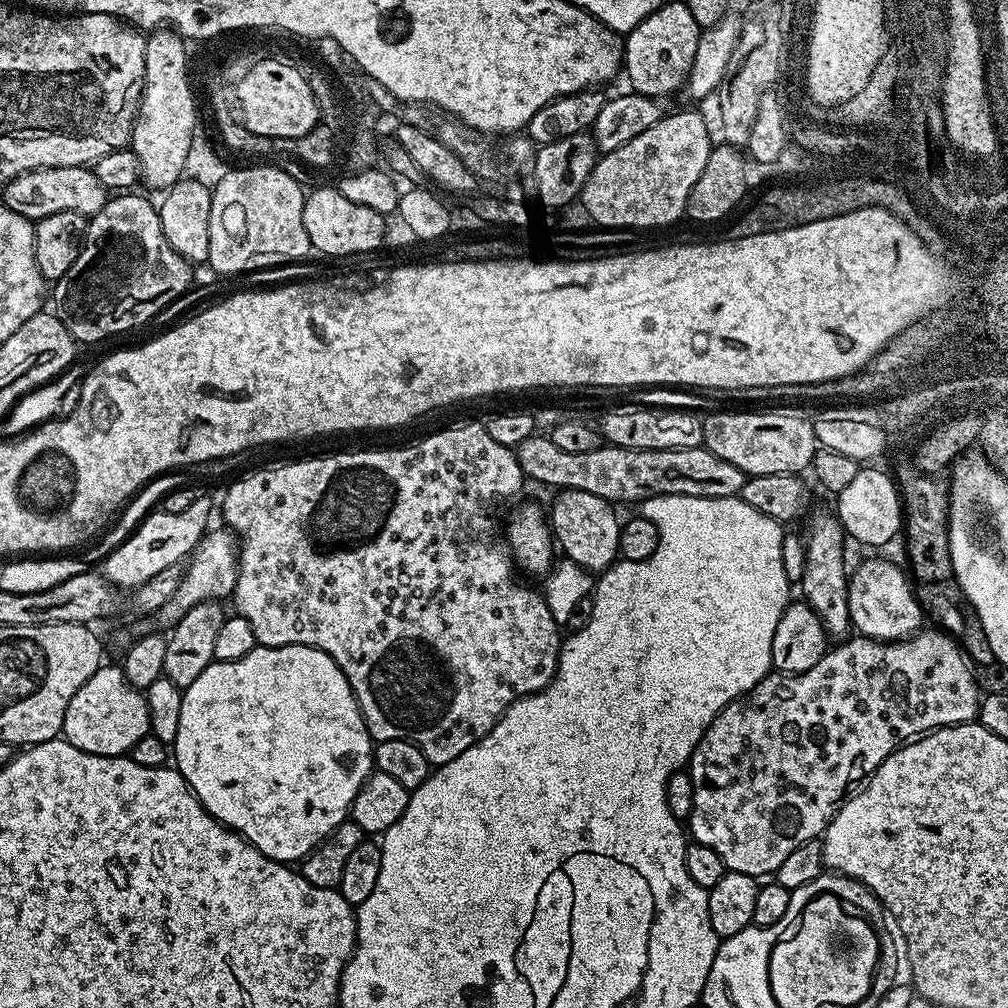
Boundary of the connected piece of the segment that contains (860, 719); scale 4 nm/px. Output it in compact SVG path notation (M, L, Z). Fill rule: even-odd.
M928 626L911 638L896 638L891 642L856 634L837 644L840 644L837 648L836 645L829 647L821 660L810 666L810 670L791 674L773 671L762 677L746 695L739 700L732 700L716 715L714 722L704 732L700 745L694 750L686 768L694 786L694 806L691 814L688 815L686 828L695 843L710 846L710 850L716 851L727 871L750 874L757 878L771 877L778 870L778 866L786 862L787 856L792 851L798 850L798 846L802 846L802 842L823 837L824 829L832 821L837 810L844 805L844 801L848 799L853 789L861 782L867 781L876 768L882 766L884 759L900 745L907 744L913 738L919 738L935 729L951 728L953 724L967 724L977 719L982 692L976 689L976 676L972 673L973 665L964 649L947 632Z

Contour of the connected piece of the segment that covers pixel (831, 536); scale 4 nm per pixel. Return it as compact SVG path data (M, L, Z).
M835 515L814 517L808 524L806 535L808 561L804 567L804 577L798 581L798 588L804 591L803 599L816 611L824 631L832 638L847 637L852 628L846 568L844 572L844 540L846 533Z

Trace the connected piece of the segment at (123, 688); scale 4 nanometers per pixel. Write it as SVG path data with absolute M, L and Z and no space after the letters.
M101 666L90 679L70 698L70 706L66 706L66 718L62 729L63 739L69 740L78 750L86 750L91 756L122 756L131 753L134 745L143 736L149 735L150 714L145 693L133 688L124 676L123 667L108 668Z

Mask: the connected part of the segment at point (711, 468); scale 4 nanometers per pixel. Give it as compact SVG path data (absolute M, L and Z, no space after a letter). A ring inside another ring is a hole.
M534 434L526 438L515 448L516 461L529 481L537 480L540 484L549 484L552 490L573 488L586 490L586 494L598 494L598 498L615 502L617 505L628 504L631 500L643 502L651 496L693 496L694 498L726 498L740 496L744 490L746 473L738 470L734 462L726 462L726 458L718 458L710 449L698 448L613 448L601 446L598 450L589 450L579 454L561 450L551 435Z

